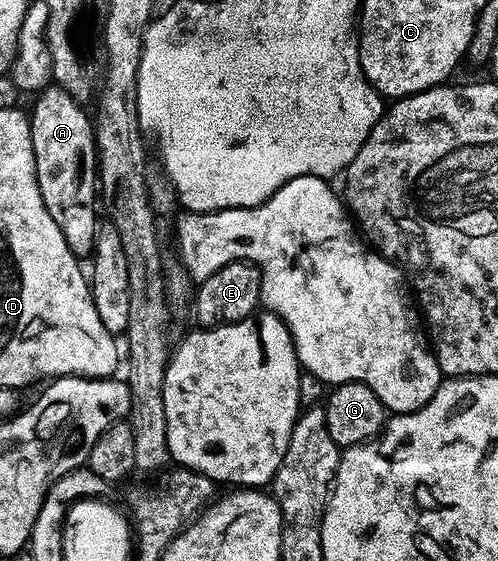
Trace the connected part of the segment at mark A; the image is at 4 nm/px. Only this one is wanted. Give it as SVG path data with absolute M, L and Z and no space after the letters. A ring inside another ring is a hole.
M50 84L36 95L29 114L31 144L35 152L35 172L39 192L51 220L59 224L67 248L85 260L92 255L99 217L99 183L97 181L97 139L95 122L84 114L77 102L63 88Z

